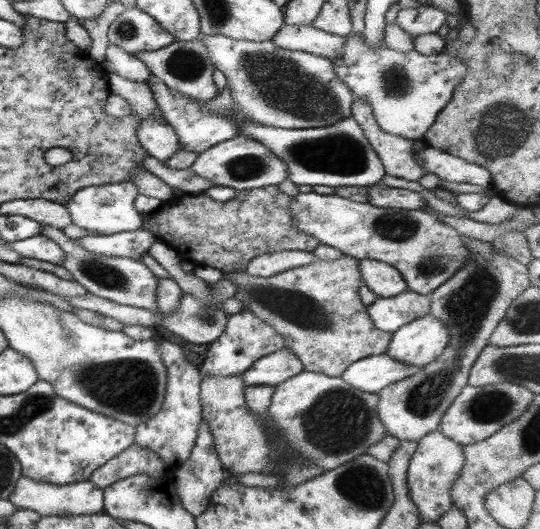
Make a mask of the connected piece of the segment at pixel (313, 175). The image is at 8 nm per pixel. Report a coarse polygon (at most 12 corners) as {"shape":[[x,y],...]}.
{"shape":[[352,117],[238,134],[286,164],[298,185],[370,187],[385,171]]}

